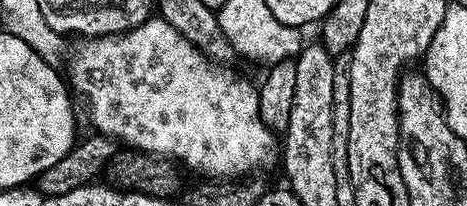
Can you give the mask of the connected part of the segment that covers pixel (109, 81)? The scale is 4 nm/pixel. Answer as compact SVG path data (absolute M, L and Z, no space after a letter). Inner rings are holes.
M150 16L141 26L133 30L127 30L125 34L106 34L102 38L85 37L81 42L84 43L77 48L76 55L72 58L72 82L70 78L70 86L77 95L80 93L88 101L88 114L92 117L93 124L96 125L93 127L99 133L105 134L106 137L137 152L158 154L162 158L173 159L181 167L187 168L189 166L190 169L204 174L200 176L208 180L235 180L241 176L248 176L259 171L256 169L260 165L270 165L275 158L277 161L278 138L272 129L264 123L260 115L259 89L255 85L251 86L242 75L228 70L232 68L227 65L213 62L208 55L202 53L194 44L190 44L190 40L186 40L186 36L182 36L182 32L178 32L178 28L174 28L166 19L159 16Z

